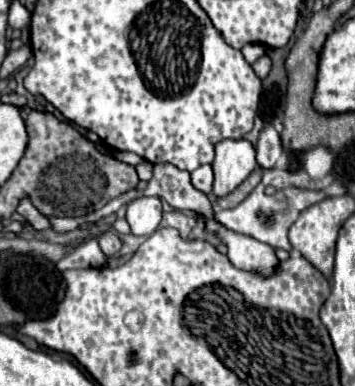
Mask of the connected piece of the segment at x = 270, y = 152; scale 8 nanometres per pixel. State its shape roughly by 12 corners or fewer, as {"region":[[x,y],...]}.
{"region":[[271,124],[263,128],[255,150],[261,168],[275,168],[283,154]]}

